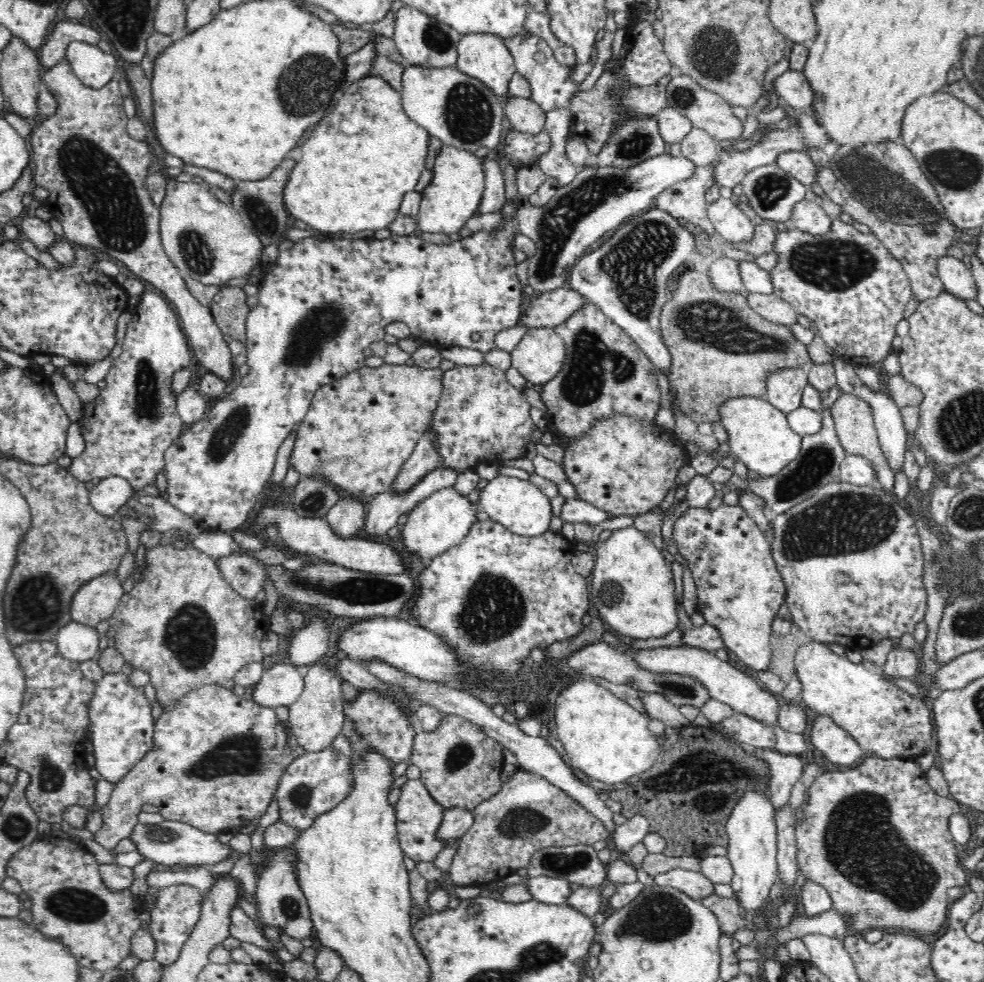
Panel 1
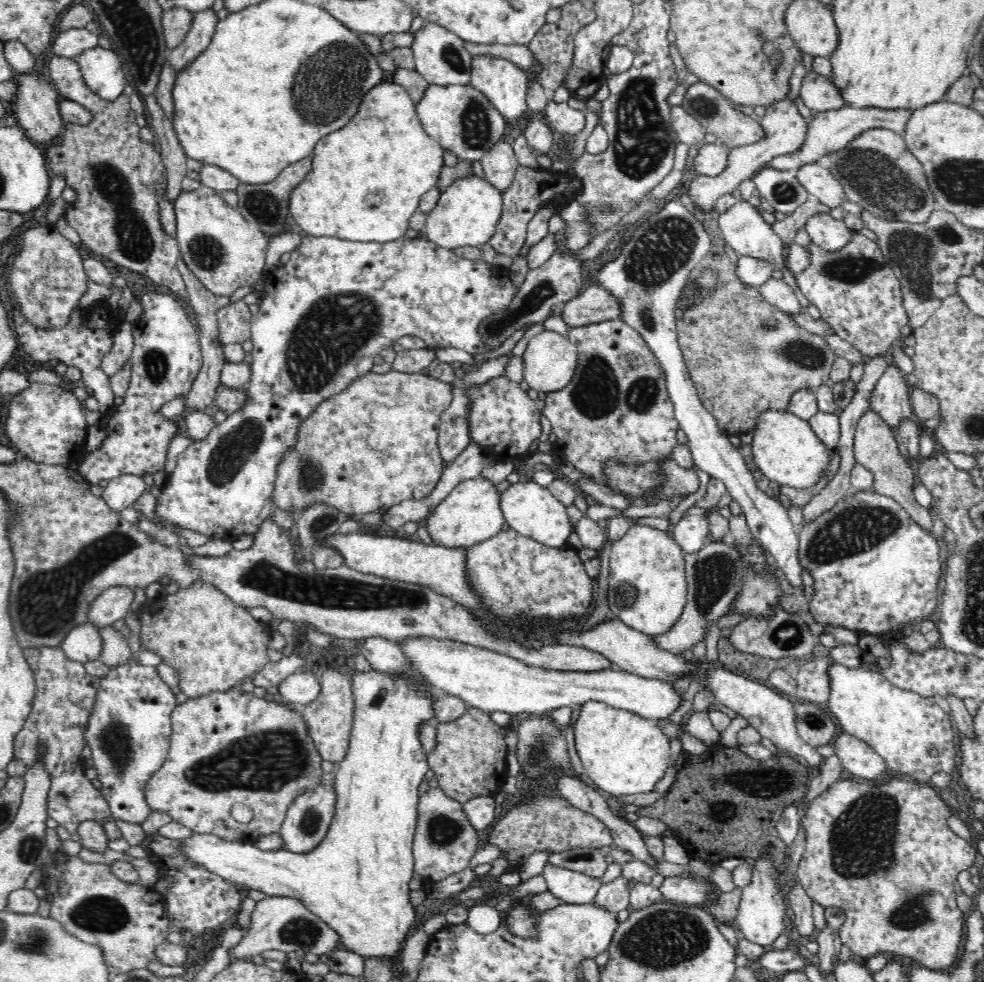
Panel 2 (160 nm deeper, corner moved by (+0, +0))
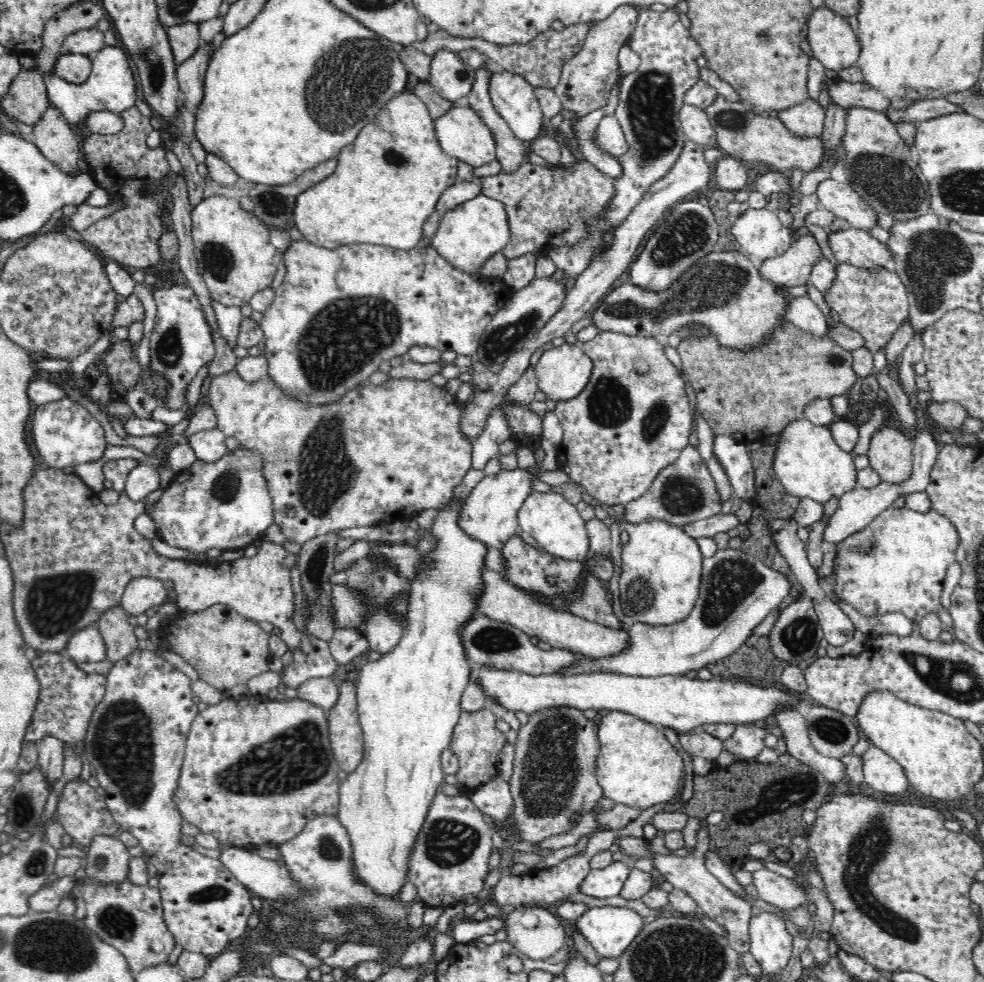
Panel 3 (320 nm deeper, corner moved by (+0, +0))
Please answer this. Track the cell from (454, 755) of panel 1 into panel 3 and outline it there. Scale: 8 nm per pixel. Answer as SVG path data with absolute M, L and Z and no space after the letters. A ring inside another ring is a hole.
M482 708L474 712L464 711L456 722L456 726L452 728L452 735L450 739L450 746L452 750L460 756L460 774L456 776L458 782L464 786L464 790L468 792L476 792L482 786L487 785L488 782L494 781L498 773L498 754L502 750L503 745L507 743L505 733L501 733L497 727L497 717L489 709Z

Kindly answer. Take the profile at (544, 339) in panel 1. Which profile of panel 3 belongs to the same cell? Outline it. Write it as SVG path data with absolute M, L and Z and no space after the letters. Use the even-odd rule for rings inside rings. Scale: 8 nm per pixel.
M564 343L544 351L533 367L539 390L550 400L570 399L588 384L592 361L577 345Z

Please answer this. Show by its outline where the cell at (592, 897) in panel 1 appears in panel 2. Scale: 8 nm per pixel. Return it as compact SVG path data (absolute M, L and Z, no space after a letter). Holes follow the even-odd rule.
M621 876L602 884L592 903L616 914L618 922L624 921L632 911L629 879Z

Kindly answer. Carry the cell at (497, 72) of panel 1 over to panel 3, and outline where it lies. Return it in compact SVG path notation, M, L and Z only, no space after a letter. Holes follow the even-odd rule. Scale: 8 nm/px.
M510 71L490 72L489 78L489 100L492 101L493 108L500 116L508 123L512 132L520 139L529 145L529 143L540 136L545 135L544 122L546 125L547 120L542 115L540 103L536 98L535 88L532 87L520 75L513 74Z

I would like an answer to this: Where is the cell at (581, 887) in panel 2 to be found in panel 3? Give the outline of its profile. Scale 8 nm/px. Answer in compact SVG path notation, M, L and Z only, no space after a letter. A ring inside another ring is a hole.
M622 860L614 861L603 869L591 869L580 884L580 892L596 898L618 896L632 868L630 862Z

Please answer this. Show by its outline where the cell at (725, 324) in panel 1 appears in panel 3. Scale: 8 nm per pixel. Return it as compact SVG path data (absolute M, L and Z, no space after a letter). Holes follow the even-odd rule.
M788 324L774 336L768 336L757 345L726 347L720 339L686 338L678 346L683 370L697 395L697 411L708 422L715 434L732 437L736 442L746 445L776 434L786 423L802 420L806 404L816 398L832 398L845 395L859 378L852 367L852 353L830 337L820 337L802 330L799 326Z

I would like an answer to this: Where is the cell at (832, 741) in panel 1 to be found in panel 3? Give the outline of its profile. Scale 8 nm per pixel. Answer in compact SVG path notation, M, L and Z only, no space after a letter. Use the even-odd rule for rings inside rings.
M871 743L869 745L869 749L860 756L865 784L892 796L908 793L911 785L905 777L904 769L883 750L872 746Z

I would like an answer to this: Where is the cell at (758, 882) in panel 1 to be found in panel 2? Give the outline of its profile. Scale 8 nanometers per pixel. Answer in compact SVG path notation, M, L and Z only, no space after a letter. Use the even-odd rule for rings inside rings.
M756 860L756 868L754 868L754 876L749 874L749 882L746 883L746 888L740 892L739 907L735 922L741 930L740 934L746 940L759 944L765 950L772 950L774 940L780 934L787 931L786 925L786 906L784 899L778 894L776 888L776 880L772 878L776 874L776 868L766 860Z

